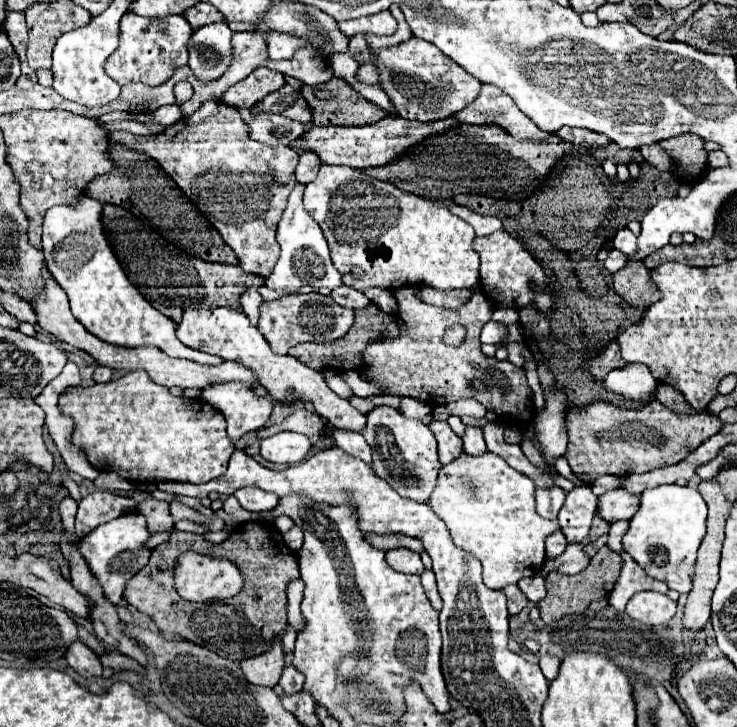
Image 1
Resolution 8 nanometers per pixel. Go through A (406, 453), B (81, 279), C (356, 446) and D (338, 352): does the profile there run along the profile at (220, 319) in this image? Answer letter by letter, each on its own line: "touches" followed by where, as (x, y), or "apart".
A: touches (364, 424)
B: touches (193, 347)
C: touches (345, 430)
D: touches (302, 362)

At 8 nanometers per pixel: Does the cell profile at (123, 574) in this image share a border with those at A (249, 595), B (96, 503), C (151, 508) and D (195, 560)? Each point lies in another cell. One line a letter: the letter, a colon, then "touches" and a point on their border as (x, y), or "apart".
A: touches (136, 574)
B: touches (106, 522)
C: touches (145, 520)
D: apart

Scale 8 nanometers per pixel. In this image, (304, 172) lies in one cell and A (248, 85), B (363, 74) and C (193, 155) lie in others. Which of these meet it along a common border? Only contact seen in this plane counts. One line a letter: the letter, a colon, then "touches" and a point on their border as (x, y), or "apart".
A: apart
B: apart
C: touches (294, 169)

